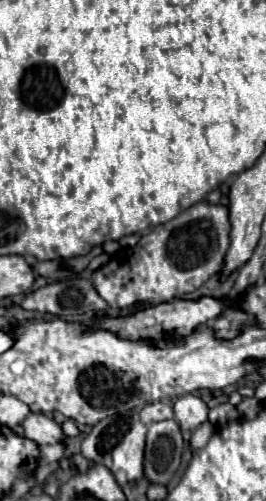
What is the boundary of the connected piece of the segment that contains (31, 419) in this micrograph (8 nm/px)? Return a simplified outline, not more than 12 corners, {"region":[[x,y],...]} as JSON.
{"region":[[30,413],[26,437],[38,445],[60,443],[62,427],[42,413]]}

